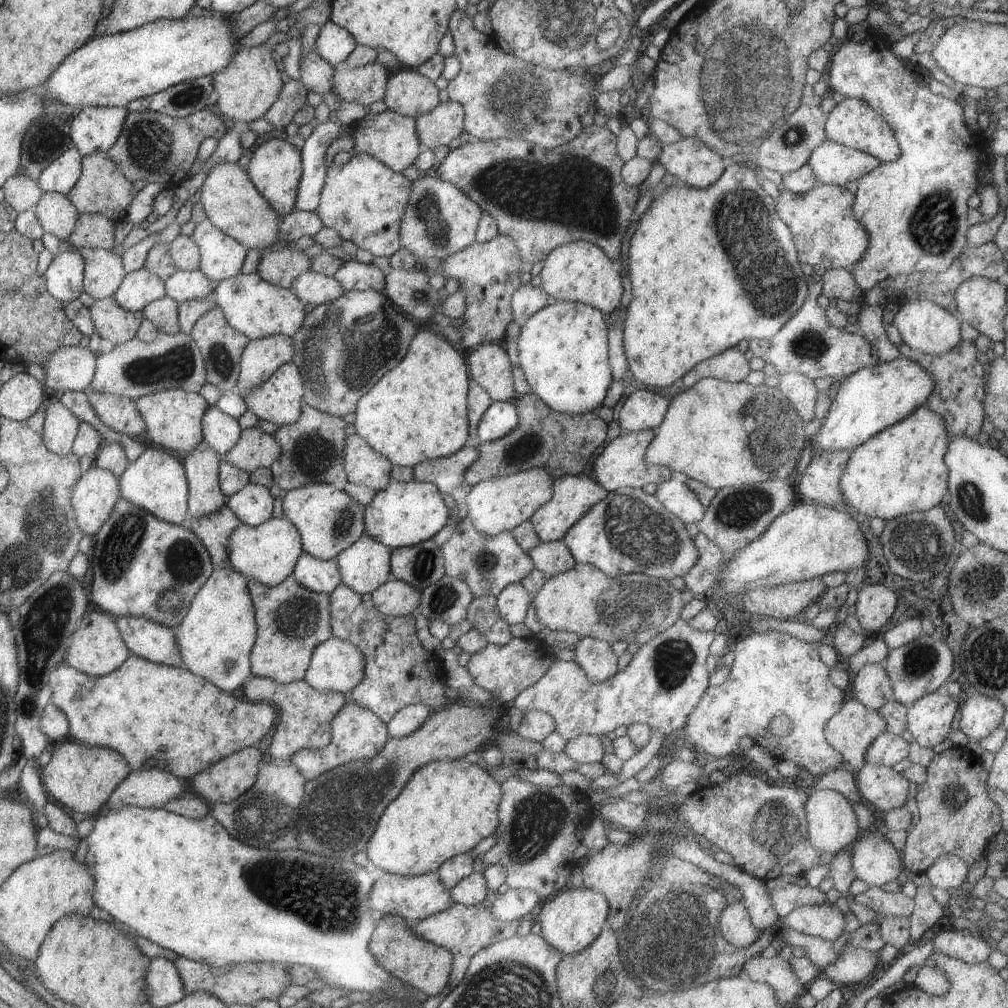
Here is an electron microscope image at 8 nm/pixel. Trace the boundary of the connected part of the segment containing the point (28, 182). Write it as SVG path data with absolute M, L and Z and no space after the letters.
M20 172L10 176L3 184L4 201L18 213L33 210L43 194L38 184Z

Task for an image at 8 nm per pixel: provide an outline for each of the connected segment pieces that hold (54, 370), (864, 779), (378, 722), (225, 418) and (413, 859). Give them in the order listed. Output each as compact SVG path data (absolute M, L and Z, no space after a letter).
M62 346L49 353L40 366L49 390L83 391L92 382L96 357L87 347Z
M865 763L857 772L856 785L862 802L887 812L905 806L908 780L891 767Z
M348 699L331 719L331 730L332 735L327 746L315 750L297 749L289 760L306 781L350 760L373 758L389 737L385 723L378 716Z
M209 405L201 417L203 442L218 452L221 459L236 445L240 432L237 419L222 413L215 405Z
M431 761L425 763L421 768L418 768L413 772L411 778L405 783L403 790L394 798L382 812L379 817L377 824L375 825L375 830L373 831L372 837L367 843L367 848L364 852L368 857L369 862L372 862L377 868L380 868L385 873L395 873L396 875L401 875L404 877L410 877L413 875L420 875L425 873L430 873L437 870L438 866L445 862L448 858L452 856L470 851L475 844L477 844L482 838L493 834L497 830L498 825L498 814L497 805L500 801L501 789L498 782L483 768L479 765L462 761Z

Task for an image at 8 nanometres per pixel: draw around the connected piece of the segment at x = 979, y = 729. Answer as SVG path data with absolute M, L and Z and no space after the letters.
M973 693L961 701L959 730L969 741L985 738L1002 723L1004 709L997 699Z

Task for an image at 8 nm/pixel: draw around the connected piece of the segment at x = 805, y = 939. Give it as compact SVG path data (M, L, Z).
M780 925L777 929L782 933L785 946L790 946L790 948L799 946L799 948L803 948L805 951L804 956L819 970L824 966L827 966L827 964L831 964L831 961L834 961L839 954L833 952L831 949L832 942L827 939L803 933L796 933L794 930L788 929L784 925Z

